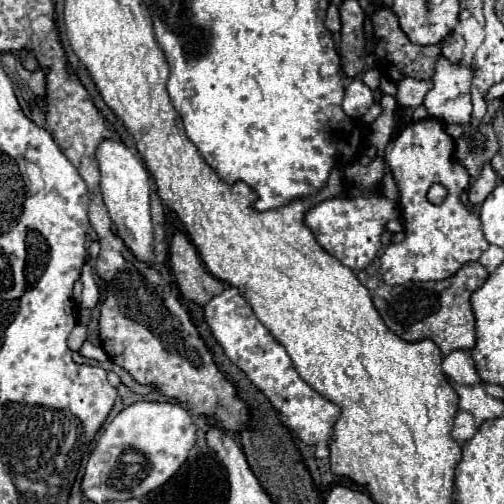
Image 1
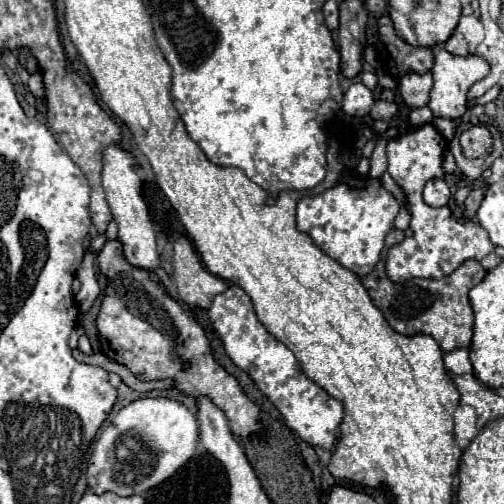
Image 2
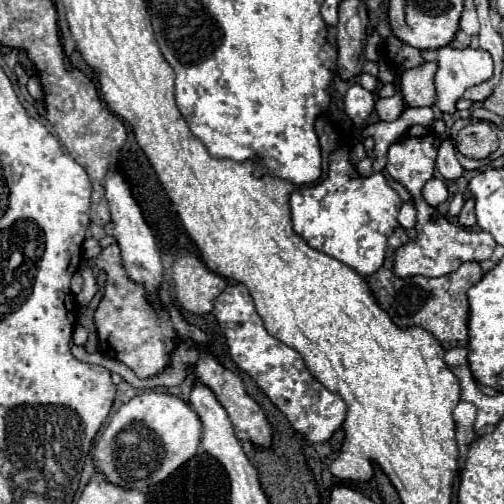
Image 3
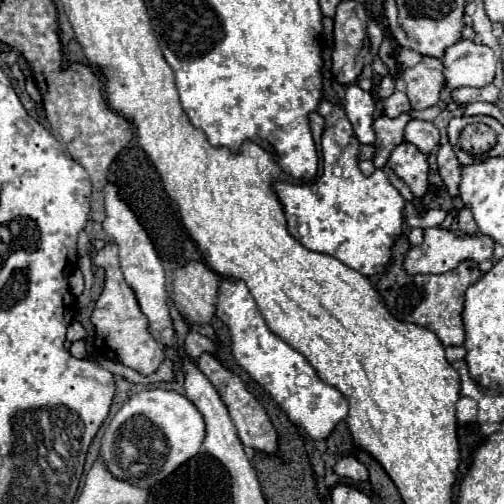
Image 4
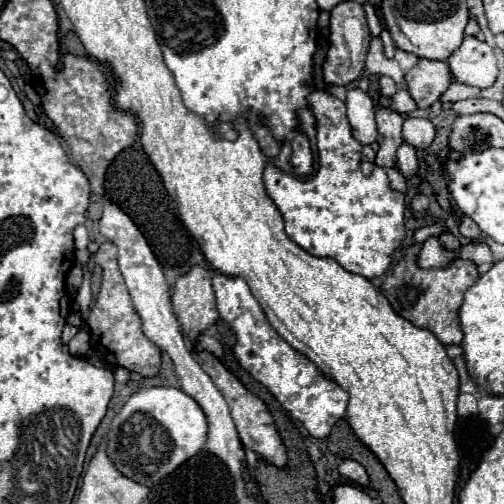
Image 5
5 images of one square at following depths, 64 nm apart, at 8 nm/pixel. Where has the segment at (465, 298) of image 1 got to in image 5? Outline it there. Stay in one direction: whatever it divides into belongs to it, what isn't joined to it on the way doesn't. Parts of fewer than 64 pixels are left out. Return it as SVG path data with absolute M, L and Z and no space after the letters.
M456 258L446 268L408 268L408 262L404 262L386 274L382 294L388 298L396 314L410 320L418 328L430 330L442 344L460 344L462 330L458 308L462 306L464 292L476 282L476 278L476 264L462 258Z

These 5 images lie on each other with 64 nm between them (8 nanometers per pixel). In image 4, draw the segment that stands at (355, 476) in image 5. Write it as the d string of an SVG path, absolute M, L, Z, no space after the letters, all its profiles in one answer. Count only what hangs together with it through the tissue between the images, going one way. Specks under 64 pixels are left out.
M346 456L346 458L338 460L334 466L334 471L341 477L358 482L364 482L369 479L368 470L364 468L364 464L356 456Z

